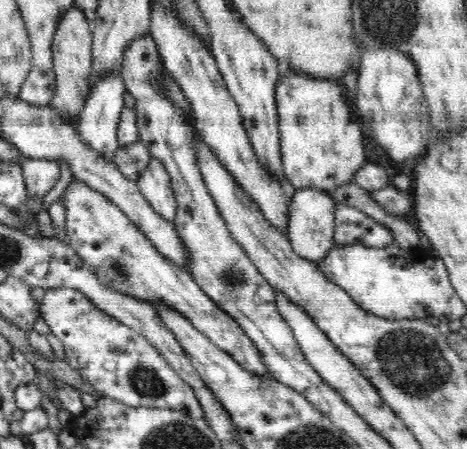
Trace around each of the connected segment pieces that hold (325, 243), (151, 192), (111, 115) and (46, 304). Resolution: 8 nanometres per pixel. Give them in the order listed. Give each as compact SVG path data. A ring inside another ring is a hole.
M312 188L292 190L288 210L288 233L290 244L302 258L312 262L322 260L333 247L335 233L335 210L337 203L328 193Z
M157 158L149 159L149 166L137 181L142 197L146 199L154 210L167 221L172 221L177 215L177 202L168 171Z
M97 72L97 81L92 84L87 105L84 106L79 125L76 126L80 138L89 147L99 151L109 163L113 163L115 152L119 149L117 128L122 112L125 110L124 93L126 86L120 75L115 72Z
M46 289L40 302L40 314L44 322L50 327L50 333L57 336L58 340L62 342L69 365L77 370L81 377L102 396L120 401L132 409L143 407L170 409L192 418L203 418L203 408L200 406L193 388L178 376L178 373L153 348L148 339L119 322L118 319L106 314L103 310L96 308L91 299L78 289Z

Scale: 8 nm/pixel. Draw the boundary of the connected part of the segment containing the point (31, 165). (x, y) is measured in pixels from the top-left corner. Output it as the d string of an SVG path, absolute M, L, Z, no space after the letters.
M27 158L22 163L21 169L26 181L26 191L32 198L42 199L46 196L56 186L61 176L58 162Z

